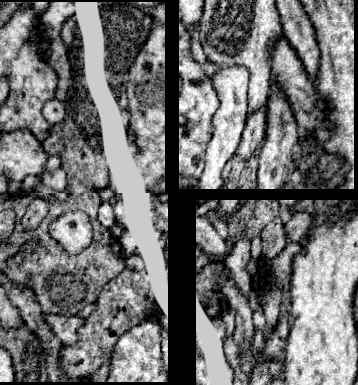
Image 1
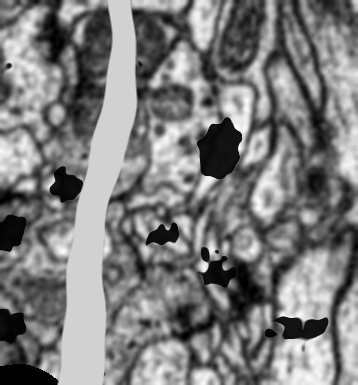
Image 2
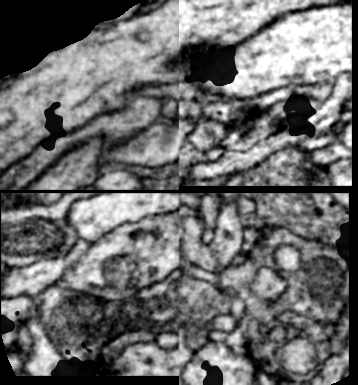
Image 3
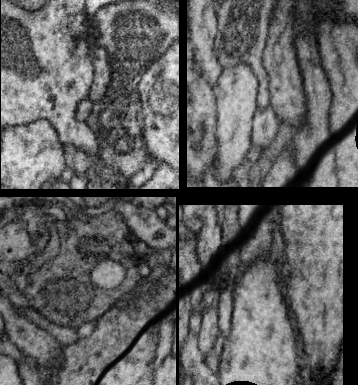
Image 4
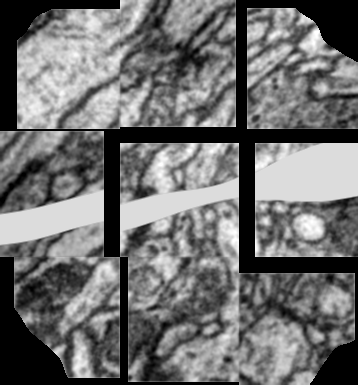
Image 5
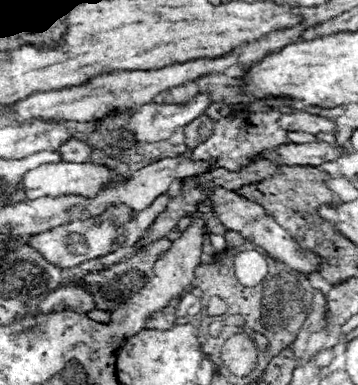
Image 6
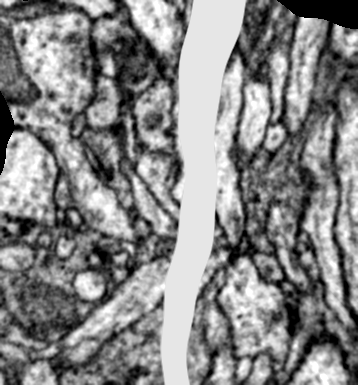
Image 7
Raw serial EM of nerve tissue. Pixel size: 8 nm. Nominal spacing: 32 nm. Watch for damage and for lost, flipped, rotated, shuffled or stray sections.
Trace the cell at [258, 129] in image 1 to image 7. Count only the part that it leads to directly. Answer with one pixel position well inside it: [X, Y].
[276, 135]

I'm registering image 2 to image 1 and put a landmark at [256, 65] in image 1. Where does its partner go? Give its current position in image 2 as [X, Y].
[261, 87]

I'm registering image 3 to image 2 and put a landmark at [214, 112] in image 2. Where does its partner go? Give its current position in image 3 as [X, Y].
[114, 233]

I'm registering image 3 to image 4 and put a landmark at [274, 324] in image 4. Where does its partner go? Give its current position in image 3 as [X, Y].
[265, 49]

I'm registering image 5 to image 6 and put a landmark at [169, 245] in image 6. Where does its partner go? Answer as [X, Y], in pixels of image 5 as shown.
[214, 248]

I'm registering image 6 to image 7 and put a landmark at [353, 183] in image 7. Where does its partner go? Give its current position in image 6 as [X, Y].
[97, 61]

